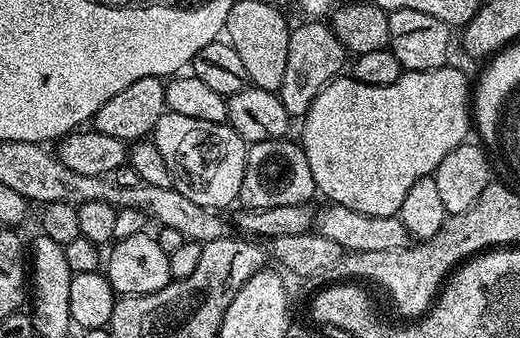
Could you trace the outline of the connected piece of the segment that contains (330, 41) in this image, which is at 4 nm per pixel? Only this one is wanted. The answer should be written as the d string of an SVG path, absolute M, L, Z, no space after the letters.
M307 19L303 23L304 25L299 26L296 24L289 35L289 56L285 62L285 76L278 91L281 103L292 119L307 116L313 99L317 99L321 90L344 72L345 62L349 57L330 24L319 19Z

